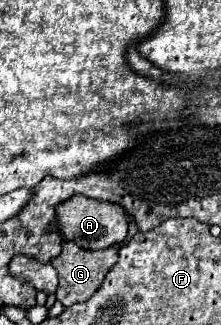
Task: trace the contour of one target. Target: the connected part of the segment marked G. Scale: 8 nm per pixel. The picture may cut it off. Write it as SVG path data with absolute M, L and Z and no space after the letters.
M65 242L63 244L63 252L59 254L59 258L55 258L51 264L53 268L59 272L59 290L57 290L57 300L67 308L67 306L73 306L77 302L85 302L89 300L97 290L99 286L103 284L103 278L105 274L109 272L109 268L117 262L119 254L117 254L117 248L111 246L111 248L103 248L103 250L95 250L95 252L89 252L89 250L83 250L79 248L75 242Z

